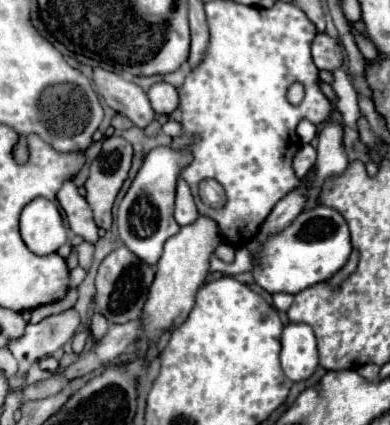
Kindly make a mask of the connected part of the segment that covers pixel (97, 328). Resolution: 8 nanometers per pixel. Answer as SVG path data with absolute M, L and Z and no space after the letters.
M95 312L93 322L91 322L91 332L93 332L95 340L101 340L107 330L109 330L109 322L105 320L105 316L101 312Z

